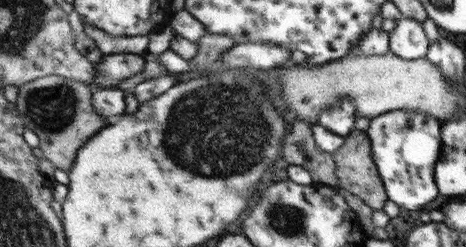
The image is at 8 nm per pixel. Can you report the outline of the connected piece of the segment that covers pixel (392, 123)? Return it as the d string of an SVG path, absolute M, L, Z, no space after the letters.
M394 110L370 119L365 132L371 141L373 162L383 180L383 186L390 201L402 209L418 210L438 195L439 190L434 180L434 169L435 163L439 161L441 156L442 126L436 118L424 112Z

